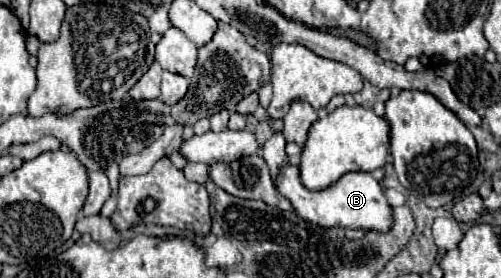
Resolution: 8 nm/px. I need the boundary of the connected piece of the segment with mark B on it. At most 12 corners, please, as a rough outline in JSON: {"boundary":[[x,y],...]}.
{"boundary":[[299,163],[277,193],[319,227],[389,231],[391,207],[371,173],[345,173],[309,191]]}

